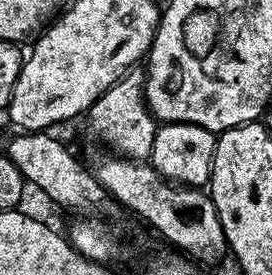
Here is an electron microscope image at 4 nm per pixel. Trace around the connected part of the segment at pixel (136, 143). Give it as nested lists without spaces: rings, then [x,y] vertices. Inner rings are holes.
[[[138,70],[127,71],[118,83],[112,85],[97,102],[88,109],[90,132],[103,140],[111,153],[127,160],[146,162],[152,154],[156,120],[146,106],[144,76]]]

